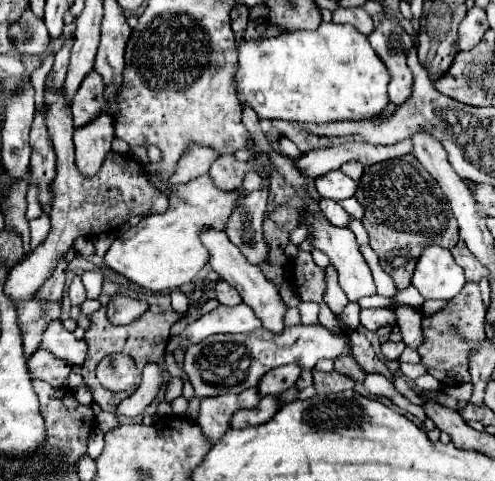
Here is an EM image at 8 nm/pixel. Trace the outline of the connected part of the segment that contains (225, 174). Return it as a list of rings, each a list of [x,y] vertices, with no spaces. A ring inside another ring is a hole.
[[[218,156],[218,160],[214,160],[214,164],[210,166],[210,178],[214,182],[216,188],[224,190],[224,192],[232,192],[232,190],[240,190],[242,180],[246,176],[246,172],[270,172],[270,162],[266,156],[258,156],[258,160],[248,160],[248,162],[238,162],[234,156]]]

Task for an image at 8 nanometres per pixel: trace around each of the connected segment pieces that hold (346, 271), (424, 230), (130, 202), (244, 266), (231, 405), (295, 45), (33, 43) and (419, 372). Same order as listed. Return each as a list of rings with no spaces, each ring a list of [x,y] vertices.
[[[306,212],[306,218],[302,222],[308,226],[308,234],[314,238],[314,246],[318,250],[322,250],[330,258],[330,264],[338,270],[340,288],[344,290],[348,300],[350,302],[358,302],[364,296],[374,296],[376,294],[374,278],[372,278],[372,272],[370,272],[370,266],[366,264],[362,252],[360,252],[360,248],[356,244],[354,232],[350,228],[336,228],[336,226],[332,226],[326,220],[320,220],[320,218],[312,216],[310,212]]]
[[[414,154],[368,166],[358,180],[356,198],[366,210],[362,224],[370,236],[370,246],[378,254],[382,268],[394,278],[398,290],[410,284],[424,248],[436,244],[450,250],[458,242],[458,220],[454,220],[438,182],[418,164]]]
[[[44,88],[44,106],[46,106],[46,126],[48,126],[48,132],[50,132],[50,140],[52,140],[52,146],[54,146],[54,152],[56,152],[56,176],[50,184],[50,190],[52,190],[52,204],[50,204],[50,232],[46,236],[46,240],[34,248],[32,252],[28,252],[28,256],[16,264],[6,282],[4,282],[4,294],[10,298],[10,302],[18,308],[20,302],[26,302],[30,300],[38,290],[40,286],[52,276],[54,272],[54,264],[58,264],[58,260],[70,250],[72,242],[78,238],[78,236],[86,236],[90,232],[108,232],[116,222],[128,222],[132,216],[136,214],[160,214],[165,212],[169,206],[169,190],[161,192],[152,188],[150,182],[146,180],[146,172],[140,164],[136,164],[130,156],[120,156],[120,154],[114,154],[110,152],[104,166],[100,168],[100,172],[92,178],[86,178],[82,174],[76,172],[75,165],[75,152],[73,144],[73,134],[75,131],[70,104],[66,102],[66,96],[62,96],[62,88],[58,88],[58,92],[54,92],[54,88]]]
[[[202,228],[200,240],[202,240],[202,244],[206,246],[206,250],[210,252],[210,260],[208,260],[210,268],[212,268],[214,272],[218,272],[218,276],[220,276],[222,280],[226,280],[230,286],[234,286],[234,288],[240,292],[242,300],[244,300],[246,304],[250,304],[250,308],[252,308],[252,310],[256,312],[256,316],[262,320],[262,326],[264,326],[266,330],[270,330],[270,332],[282,332],[282,330],[284,330],[284,312],[286,312],[286,306],[284,306],[284,302],[282,302],[282,298],[280,298],[280,294],[278,294],[278,288],[276,288],[274,284],[270,284],[270,282],[264,278],[262,270],[260,270],[258,266],[250,266],[250,264],[246,262],[246,258],[242,256],[242,252],[230,242],[230,238],[226,236],[224,230]]]
[[[246,388],[240,394],[222,394],[212,398],[200,400],[200,414],[198,424],[202,426],[202,432],[216,442],[230,426],[230,416],[240,408],[256,408],[260,400],[258,388]]]
[[[322,22],[316,30],[280,32],[272,38],[242,40],[236,42],[238,66],[236,66],[236,96],[242,104],[250,106],[260,118],[280,118],[292,122],[334,122],[334,120],[362,120],[378,116],[388,104],[388,80],[390,74],[382,60],[372,50],[368,38],[350,24]]]
[[[30,10],[22,14],[14,28],[10,28],[10,36],[16,42],[16,52],[24,56],[40,56],[50,44],[50,36],[44,22],[36,18]]]
[[[402,364],[400,368],[402,368],[402,374],[406,378],[412,378],[412,380],[416,380],[416,378],[426,374],[426,366],[424,364]]]

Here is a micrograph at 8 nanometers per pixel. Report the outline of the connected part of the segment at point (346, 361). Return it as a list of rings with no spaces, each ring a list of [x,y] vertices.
[[[340,356],[338,360],[334,360],[334,370],[340,372],[342,376],[348,376],[350,380],[354,380],[354,390],[364,394],[364,396],[370,396],[374,398],[374,394],[370,394],[366,388],[364,388],[364,380],[366,380],[366,372],[362,372],[362,368],[358,368],[358,364],[354,364],[354,356]]]

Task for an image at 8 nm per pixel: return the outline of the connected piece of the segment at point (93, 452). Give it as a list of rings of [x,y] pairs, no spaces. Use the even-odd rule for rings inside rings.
[[[96,428],[90,436],[88,436],[88,454],[90,458],[98,458],[100,452],[102,452],[102,446],[104,446],[104,432],[100,428]]]

